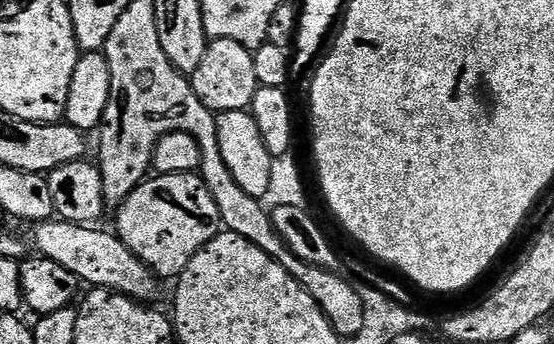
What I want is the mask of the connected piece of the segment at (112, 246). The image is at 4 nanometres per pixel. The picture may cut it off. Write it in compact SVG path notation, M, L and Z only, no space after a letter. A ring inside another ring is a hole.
M64 220L38 222L32 227L31 246L40 257L49 258L55 264L67 268L67 272L74 274L82 283L90 282L90 287L111 290L114 294L126 294L146 304L152 303L159 285L153 271L121 243L116 233L109 231L108 234L105 230L93 229L97 228Z

